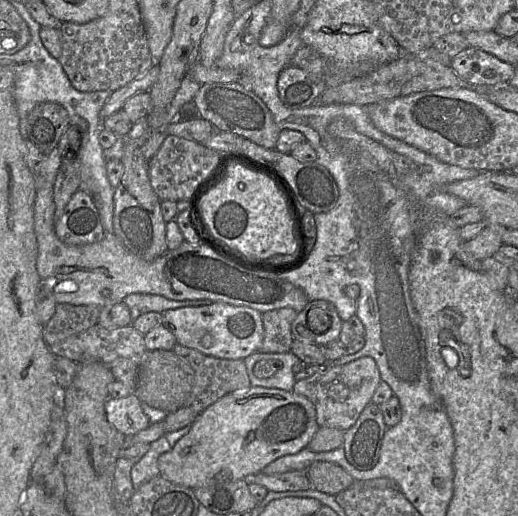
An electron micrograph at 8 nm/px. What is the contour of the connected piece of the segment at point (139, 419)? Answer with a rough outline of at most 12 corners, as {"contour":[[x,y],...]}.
{"contour":[[134,393],[109,397],[108,422],[125,436],[151,424]]}

